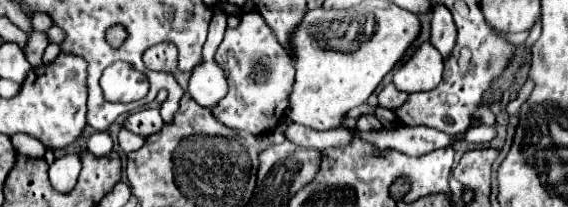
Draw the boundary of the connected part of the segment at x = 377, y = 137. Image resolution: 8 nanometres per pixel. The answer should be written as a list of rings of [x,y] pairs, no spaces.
[[[397,127],[397,129],[383,129],[379,131],[371,131],[371,133],[361,133],[365,139],[373,141],[373,145],[377,145],[379,149],[397,149],[403,151],[407,155],[425,155],[437,147],[447,147],[453,145],[453,137],[447,137],[447,133],[439,133],[435,129],[429,127]]]

